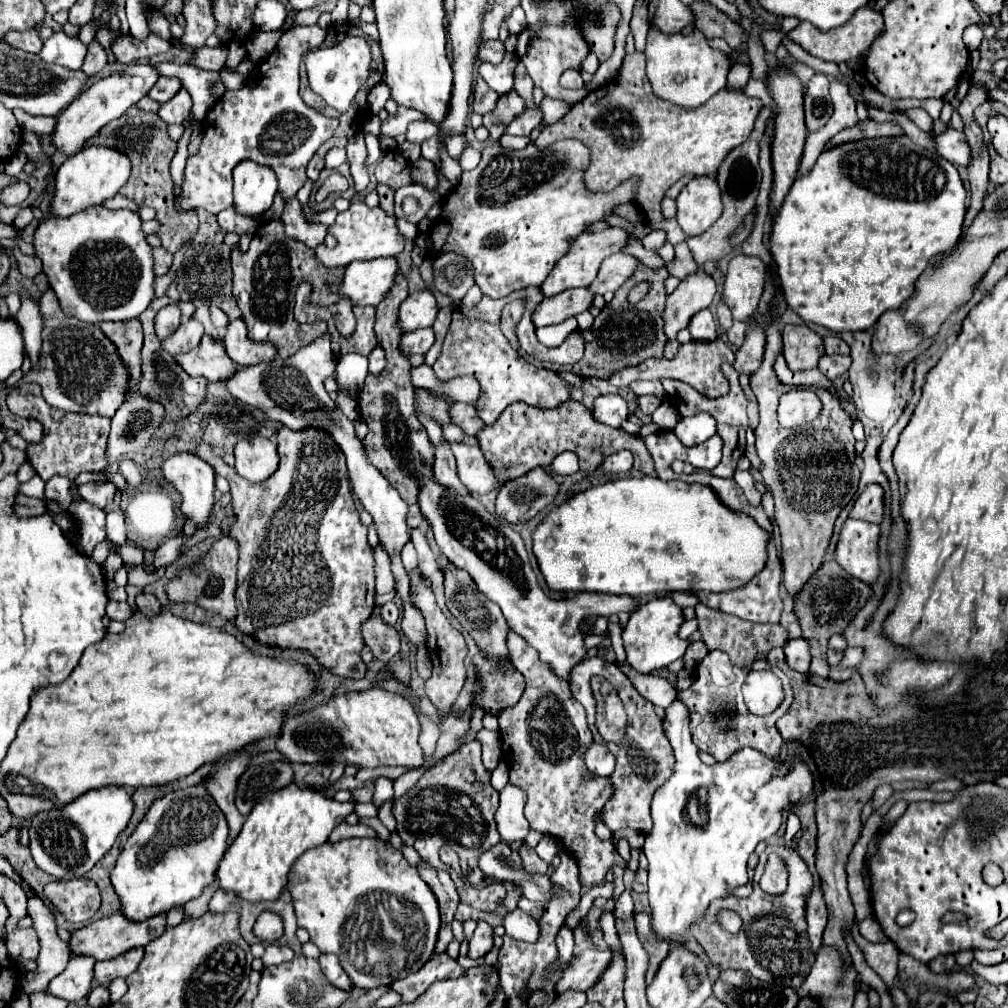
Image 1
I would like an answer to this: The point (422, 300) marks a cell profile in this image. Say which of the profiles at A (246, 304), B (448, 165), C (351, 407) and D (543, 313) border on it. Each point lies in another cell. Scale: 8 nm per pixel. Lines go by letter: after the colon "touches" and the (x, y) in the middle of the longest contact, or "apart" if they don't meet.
A: apart
B: apart
C: apart
D: apart

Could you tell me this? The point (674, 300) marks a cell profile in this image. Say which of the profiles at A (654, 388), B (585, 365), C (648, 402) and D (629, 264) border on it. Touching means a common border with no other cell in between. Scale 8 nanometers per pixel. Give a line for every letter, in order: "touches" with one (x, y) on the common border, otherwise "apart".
A: apart
B: touches (662, 320)
C: apart
D: apart

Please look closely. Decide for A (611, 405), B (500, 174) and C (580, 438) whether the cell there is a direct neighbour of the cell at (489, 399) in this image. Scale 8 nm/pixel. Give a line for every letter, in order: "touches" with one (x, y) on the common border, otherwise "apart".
A: apart
B: touches (495, 297)
C: touches (530, 405)

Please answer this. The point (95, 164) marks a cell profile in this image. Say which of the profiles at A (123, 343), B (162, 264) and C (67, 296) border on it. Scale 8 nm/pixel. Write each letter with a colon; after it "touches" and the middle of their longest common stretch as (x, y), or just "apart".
A: apart
B: apart
C: touches (77, 212)

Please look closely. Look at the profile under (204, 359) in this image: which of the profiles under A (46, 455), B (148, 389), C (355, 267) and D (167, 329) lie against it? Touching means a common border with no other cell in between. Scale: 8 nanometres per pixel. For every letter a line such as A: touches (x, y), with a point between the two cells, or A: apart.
A: apart
B: touches (187, 372)
C: apart
D: apart

